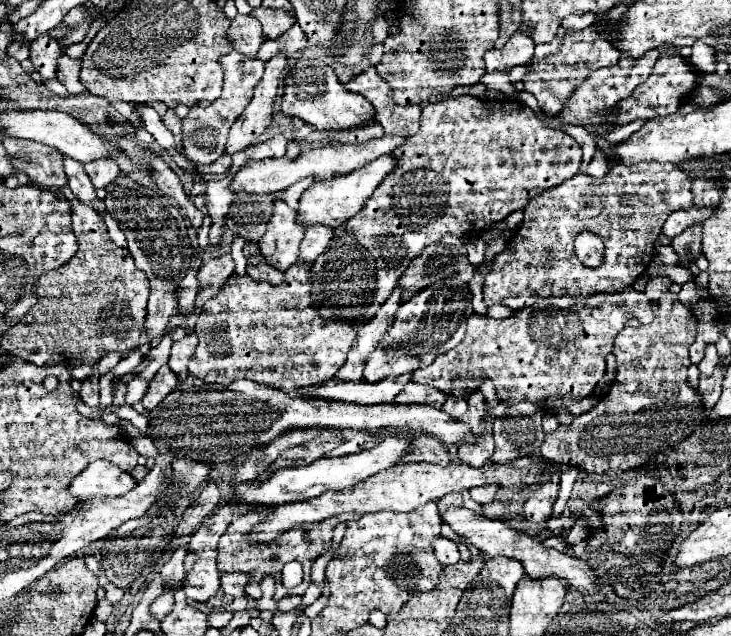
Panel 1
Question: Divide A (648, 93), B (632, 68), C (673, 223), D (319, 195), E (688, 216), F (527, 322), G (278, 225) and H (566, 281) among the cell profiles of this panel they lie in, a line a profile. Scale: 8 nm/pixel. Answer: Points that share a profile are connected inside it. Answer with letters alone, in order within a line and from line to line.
A
B
C E
D
F
G
H

